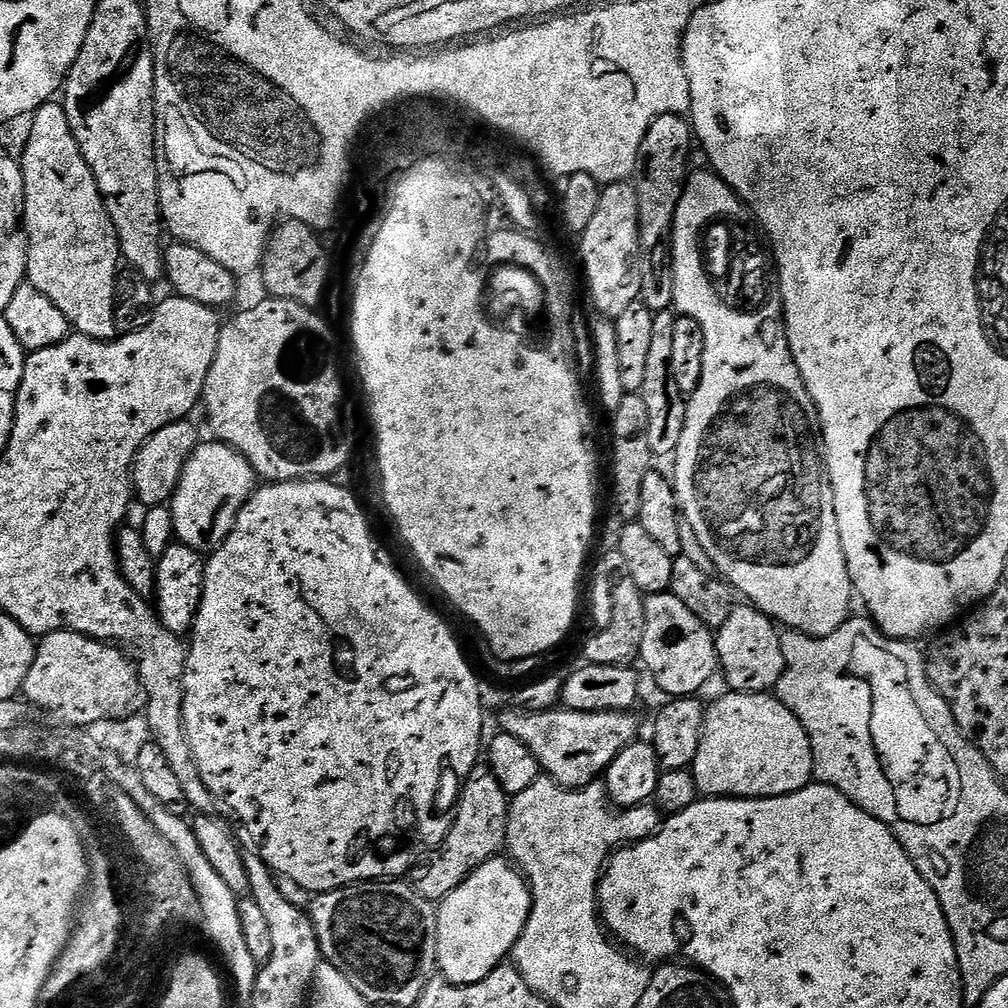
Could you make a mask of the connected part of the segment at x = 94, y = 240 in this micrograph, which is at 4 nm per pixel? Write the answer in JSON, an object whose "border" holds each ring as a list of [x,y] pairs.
{"border":[[[63,103],[43,104],[30,117],[28,145],[20,160],[24,172],[24,233],[28,236],[27,283],[38,286],[79,335],[95,340],[114,340],[118,335],[116,318],[116,277],[122,268],[120,243],[110,222],[110,214],[104,205],[104,195],[98,190],[94,174],[85,162],[70,130],[70,118],[66,118]]]}

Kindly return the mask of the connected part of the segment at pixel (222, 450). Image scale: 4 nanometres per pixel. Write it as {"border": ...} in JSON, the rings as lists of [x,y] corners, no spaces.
{"border":[[[215,438],[209,441],[209,444],[197,443],[196,449],[190,454],[182,470],[182,476],[170,501],[176,540],[201,554],[211,554],[222,546],[222,542],[226,542],[226,538],[236,525],[242,506],[258,487],[257,474],[241,452],[234,451],[229,444],[221,444]]]}

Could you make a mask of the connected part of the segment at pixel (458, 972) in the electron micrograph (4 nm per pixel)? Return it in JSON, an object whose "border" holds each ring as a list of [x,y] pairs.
{"border":[[[500,859],[475,868],[436,908],[436,966],[451,984],[482,982],[505,963],[532,913],[527,879],[507,859]]]}

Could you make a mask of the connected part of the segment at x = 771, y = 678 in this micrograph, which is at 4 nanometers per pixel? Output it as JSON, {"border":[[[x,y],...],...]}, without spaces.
{"border":[[[755,606],[733,607],[732,613],[722,627],[715,633],[716,659],[719,671],[724,672],[724,680],[727,687],[734,692],[767,692],[775,689],[777,682],[784,673],[784,659],[782,658],[782,646],[780,645],[780,632],[772,617],[765,616]]]}

